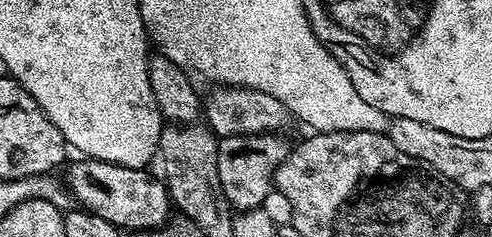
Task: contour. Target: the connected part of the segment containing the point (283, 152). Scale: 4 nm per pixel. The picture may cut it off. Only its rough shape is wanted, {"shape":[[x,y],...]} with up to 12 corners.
{"shape":[[274,133],[218,142],[220,187],[234,211],[267,204],[291,146]]}

